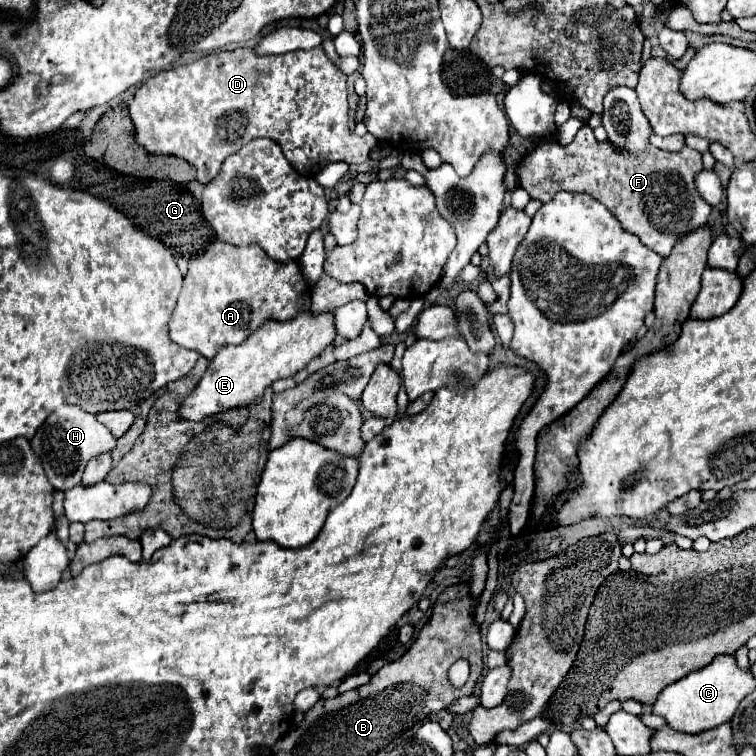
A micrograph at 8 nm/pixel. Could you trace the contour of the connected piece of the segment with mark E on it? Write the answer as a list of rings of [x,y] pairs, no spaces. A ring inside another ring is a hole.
[[[302,312],[288,322],[266,322],[246,342],[238,346],[224,346],[216,352],[198,386],[178,408],[178,416],[184,420],[202,420],[232,408],[248,408],[250,404],[258,404],[268,386],[280,378],[292,378],[308,366],[308,362],[316,358],[316,354],[320,354],[334,336],[334,312],[320,316]]]

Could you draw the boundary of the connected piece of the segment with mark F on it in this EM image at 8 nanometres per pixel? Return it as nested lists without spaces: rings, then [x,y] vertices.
[[[590,126],[582,128],[580,140],[582,140],[580,148],[574,148],[574,140],[568,146],[560,146],[558,142],[542,142],[536,146],[534,152],[530,152],[520,162],[516,174],[518,174],[520,186],[530,192],[530,198],[548,202],[560,190],[590,194],[600,204],[604,204],[608,208],[608,212],[612,212],[618,218],[618,222],[622,224],[624,230],[638,236],[642,244],[646,244],[650,250],[658,252],[660,256],[668,256],[672,246],[682,236],[686,236],[694,228],[708,222],[710,206],[700,198],[696,184],[694,184],[694,176],[702,170],[702,156],[698,150],[684,146],[680,152],[664,152],[664,150],[658,150],[652,146],[642,156],[632,158],[626,152],[618,152],[610,142],[598,142],[594,138],[594,132]]]

